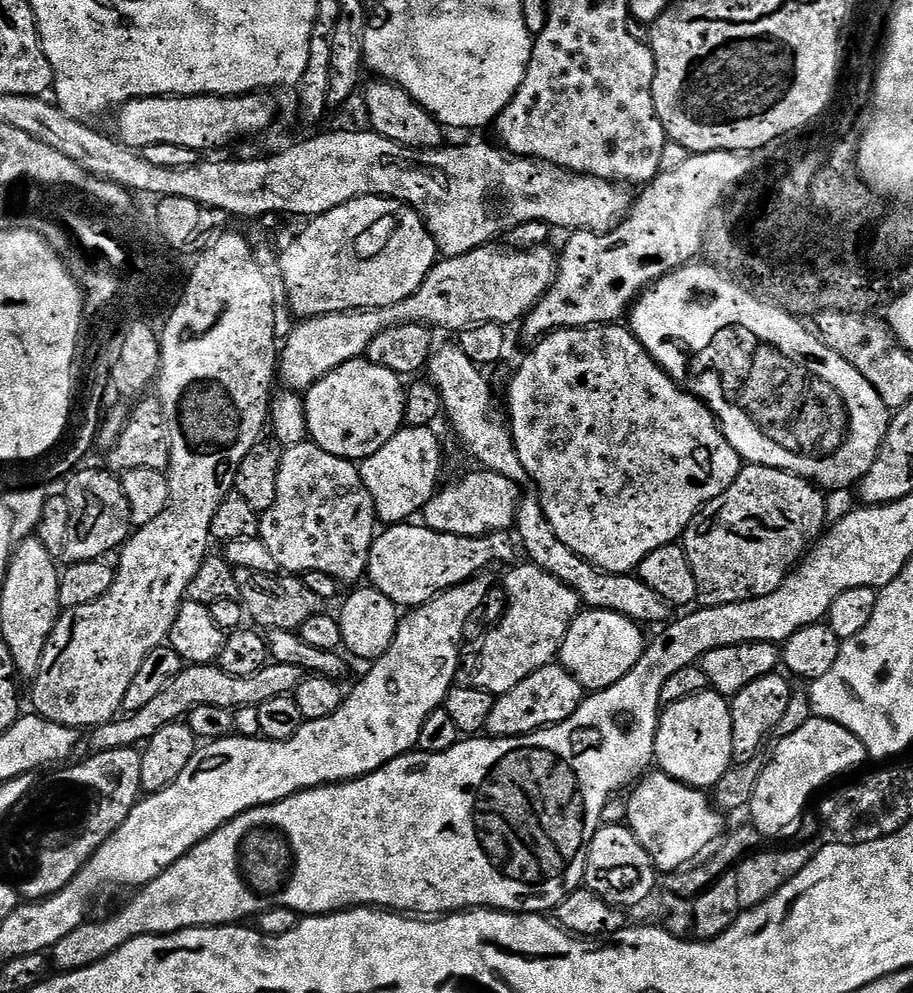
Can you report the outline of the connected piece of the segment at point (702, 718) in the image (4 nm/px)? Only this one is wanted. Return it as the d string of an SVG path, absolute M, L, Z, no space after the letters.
M705 690L667 705L660 713L660 725L656 731L655 763L671 780L701 790L715 788L734 764L729 701L718 692Z

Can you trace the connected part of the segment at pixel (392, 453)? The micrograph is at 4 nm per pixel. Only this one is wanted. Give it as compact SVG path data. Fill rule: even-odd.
M432 426L427 428L401 427L400 431L394 434L394 438L390 438L390 442L382 446L382 450L374 450L374 454L359 461L361 480L370 492L370 498L373 499L373 506L376 508L376 518L381 525L389 526L411 521L415 517L412 516L415 512L416 515L423 513L430 498L436 495L441 487L440 467L444 464L444 452L440 449L440 440L436 437L436 430Z

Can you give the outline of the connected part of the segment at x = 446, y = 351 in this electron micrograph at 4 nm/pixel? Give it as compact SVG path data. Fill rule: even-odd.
M459 343L444 344L433 351L426 369L432 385L442 394L446 420L452 423L454 431L460 435L468 452L477 460L481 469L500 472L515 484L524 486L529 483L528 472L518 458L518 450L512 441L512 434L505 417L496 409L492 401L492 388L483 376L481 365L470 362L462 354Z

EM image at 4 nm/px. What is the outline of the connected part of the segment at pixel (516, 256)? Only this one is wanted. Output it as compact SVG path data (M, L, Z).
M485 246L483 248L475 248L470 254L462 254L458 258L440 258L437 259L436 264L430 270L430 274L426 274L426 278L422 282L422 286L418 286L418 290L414 290L414 294L410 294L406 298L402 298L402 302L397 304L391 304L385 308L360 308L357 312L328 312L325 316L310 316L299 321L300 324L292 333L288 336L288 341L283 341L282 347L278 352L278 376L282 381L284 380L283 387L293 392L299 392L301 394L307 393L309 388L316 385L319 380L326 374L330 374L334 370L338 370L338 366L342 366L346 362L351 360L361 359L367 353L370 342L374 342L374 338L378 338L378 334L382 334L386 330L390 330L395 324L422 324L433 330L439 330L439 328L445 328L448 332L453 334L459 334L464 331L465 328L473 328L479 324L502 324L505 326L511 326L512 323L519 323L528 312L531 310L538 301L546 294L546 290L554 282L556 277L556 266L558 263L557 253L551 252L551 247L545 246L543 248L531 248L525 252L515 251L507 246Z

